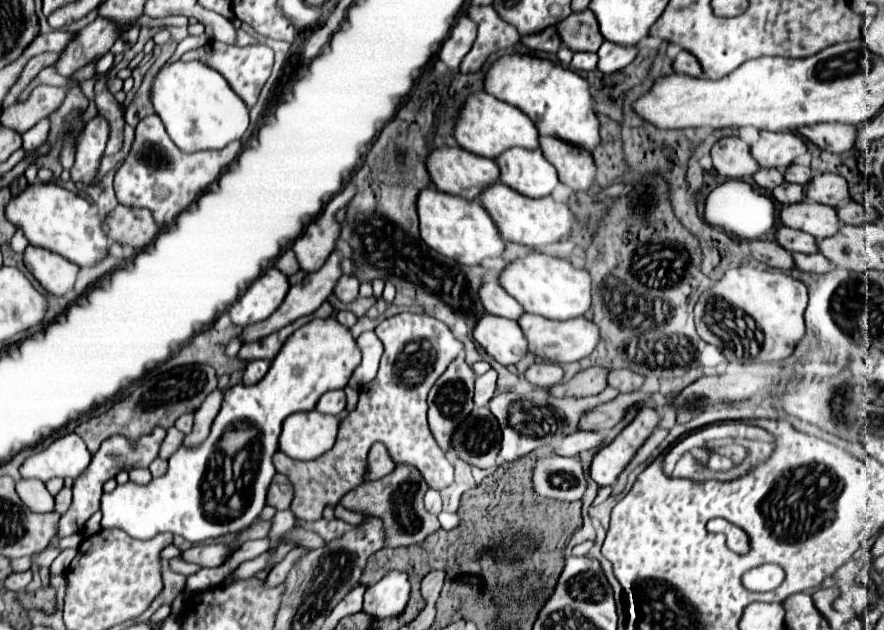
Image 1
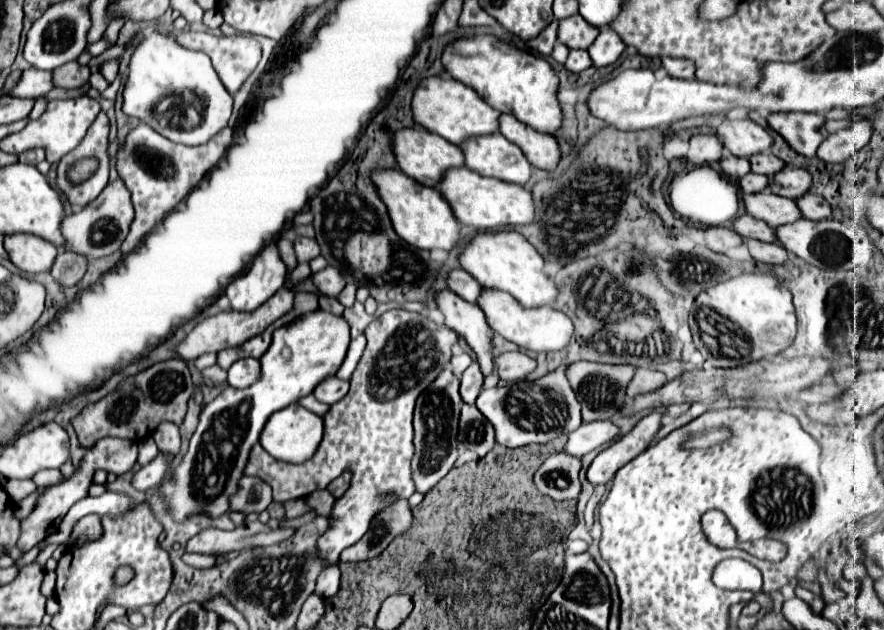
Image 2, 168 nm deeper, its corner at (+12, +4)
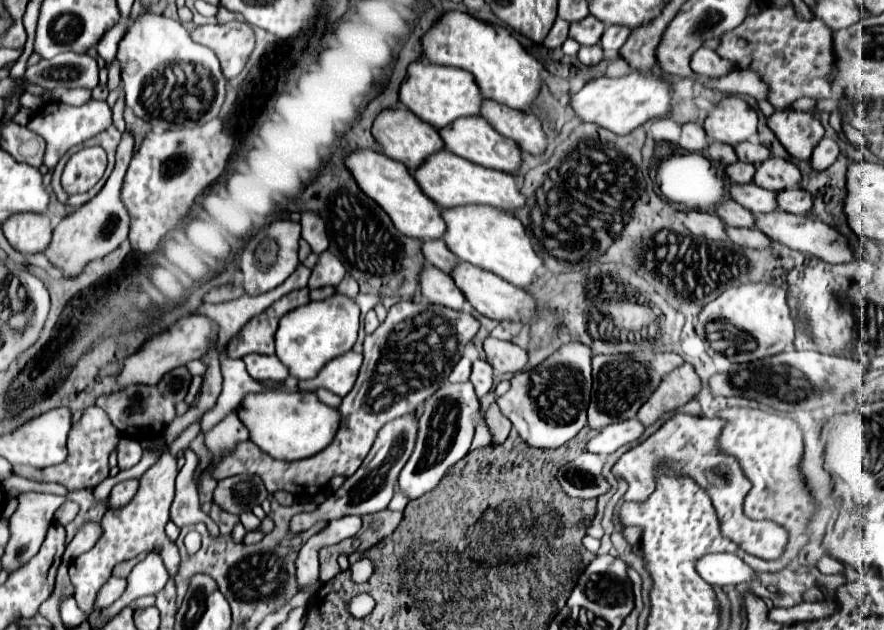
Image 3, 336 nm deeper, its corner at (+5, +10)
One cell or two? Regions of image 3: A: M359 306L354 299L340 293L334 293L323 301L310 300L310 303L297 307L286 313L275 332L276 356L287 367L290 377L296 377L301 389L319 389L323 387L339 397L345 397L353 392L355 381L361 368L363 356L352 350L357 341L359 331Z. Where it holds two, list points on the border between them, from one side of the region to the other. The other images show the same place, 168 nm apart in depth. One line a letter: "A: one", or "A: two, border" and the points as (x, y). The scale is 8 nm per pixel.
A: two, border (351, 350), (347, 350), (328, 361), (312, 378), (298, 382)

